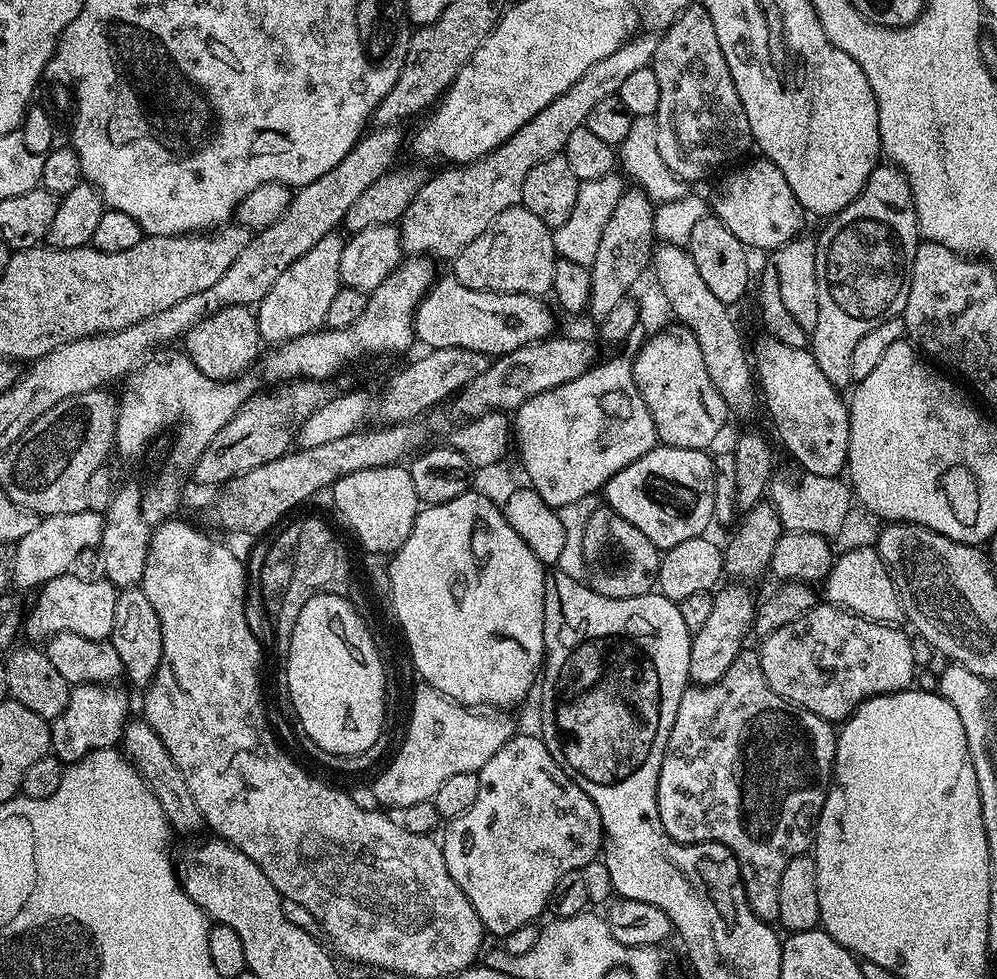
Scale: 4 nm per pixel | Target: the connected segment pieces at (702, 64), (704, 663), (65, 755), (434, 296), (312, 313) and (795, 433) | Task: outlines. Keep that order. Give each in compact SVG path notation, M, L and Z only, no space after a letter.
M693 2L671 26L666 29L656 44L656 53L652 59L651 68L654 74L658 74L658 110L656 111L656 129L658 130L658 154L662 154L662 162L679 180L691 182L691 180L704 180L707 176L715 174L719 168L727 169L735 165L739 156L744 156L748 152L748 147L753 147L754 141L750 122L746 122L746 110L742 110L742 98L738 98L738 90L734 86L734 78L730 78L730 66L726 66L726 58L722 54L722 46L718 46L718 34L714 30L714 22L710 22L710 14L704 8L703 3Z
M740 582L729 584L729 588L721 587L713 595L710 615L702 630L692 633L688 678L693 685L703 686L718 682L718 678L722 678L722 674L730 670L730 662L734 662L734 658L738 658L738 654L745 651L747 644L744 643L752 632L752 623L756 620L756 600L748 589L750 587Z
M78 684L66 704L66 710L56 720L51 721L51 755L56 756L65 765L86 758L99 748L117 747L124 739L124 725L130 719L128 696L120 686L106 684Z
M451 274L441 275L430 291L424 295L424 301L416 311L416 340L424 343L423 347L428 350L458 346L462 350L478 350L489 358L505 356L527 344L536 344L539 340L549 339L557 331L557 313L555 311L552 313L548 309L546 301L547 299L538 296L517 292L474 290L470 286L462 286L462 282L458 282Z
M339 231L326 234L326 238L322 238L314 246L314 250L302 254L298 262L290 262L290 266L286 266L285 273L274 282L266 298L260 300L256 313L260 337L265 343L272 342L272 345L278 346L325 327L331 300L342 287L340 267L346 240L340 235Z
M765 335L765 340L754 348L754 375L762 393L762 404L768 407L768 416L776 427L775 439L784 443L784 448L801 464L803 471L810 475L839 477L848 467L848 451L850 450L850 418L848 404L842 397L841 389L835 388L822 374L818 362L814 362L814 354L808 348L786 346L786 342L777 340L775 336Z

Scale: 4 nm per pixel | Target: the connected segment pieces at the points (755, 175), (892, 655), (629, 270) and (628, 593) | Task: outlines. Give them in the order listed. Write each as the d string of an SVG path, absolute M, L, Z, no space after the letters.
M757 158L745 168L740 167L733 167L727 173L729 176L721 182L716 192L714 215L722 221L726 230L730 230L730 234L734 234L734 238L753 249L780 248L786 242L797 239L801 235L800 227L804 224L806 213L798 198L794 198L794 190L790 190L790 182L786 182L782 170L763 158Z
M820 602L802 618L782 626L782 630L765 635L764 645L758 648L762 674L766 674L766 682L782 699L810 710L829 722L843 722L864 700L884 696L887 692L907 692L913 687L918 676L916 656L912 653L907 634L900 630L891 624L877 624L864 616L855 616L845 608Z
M635 186L629 187L622 194L618 206L614 208L614 214L610 216L610 222L606 224L606 230L602 232L602 239L598 242L598 254L594 254L594 262L590 265L591 274L591 296L588 299L588 314L594 318L595 323L603 321L618 302L627 299L635 279L646 270L652 263L652 253L654 243L657 239L655 232L655 212L656 209L651 200L641 188Z
M597 506L588 513L588 519L584 521L584 533L582 534L582 550L584 551L584 567L586 569L586 580L591 588L598 594L602 594L611 600L625 600L626 598L638 598L646 593L653 591L657 587L658 577L660 574L660 558L661 549L654 546L654 542L650 542L650 538L646 538L646 534L642 534L642 530L638 530L638 526L628 522L626 518L622 518L622 514L618 514L612 508L607 506Z

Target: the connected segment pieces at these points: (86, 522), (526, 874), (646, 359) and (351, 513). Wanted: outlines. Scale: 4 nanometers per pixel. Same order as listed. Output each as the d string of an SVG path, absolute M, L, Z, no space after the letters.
M91 510L78 514L58 514L43 517L26 534L26 538L17 540L12 552L12 579L15 587L39 589L55 576L71 573L76 559L87 548L99 549L100 539L104 534L105 517L101 513Z
M513 735L512 739L506 742L506 746L502 746L502 750L498 750L498 754L494 754L494 758L490 758L490 762L486 762L486 766L480 768L479 773L478 795L474 806L470 806L470 810L466 810L466 814L447 821L446 827L443 829L445 832L442 847L446 858L446 870L450 870L450 878L454 878L454 882L458 882L462 894L466 894L466 898L470 898L470 904L474 906L478 918L484 924L485 933L492 935L493 932L497 938L503 938L514 934L514 930L518 930L520 926L539 921L539 916L548 908L548 900L552 896L554 886L558 886L558 878L562 878L562 874L579 872L591 860L597 859L601 855L605 837L604 827L602 818L598 814L598 806L594 806L594 802L586 794L586 790L582 790L582 786L578 786L578 782L574 782L566 774L564 767L558 762L554 762L550 750L546 750L543 739L539 735Z
M673 322L645 340L636 356L631 357L632 373L638 394L642 394L642 402L646 402L650 418L654 418L657 441L670 448L708 450L717 431L730 420L730 413L714 386L698 339L684 324Z
M395 464L346 474L332 485L330 495L341 518L352 527L353 534L368 554L394 554L399 550L402 542L410 538L416 513L422 507L408 468Z

